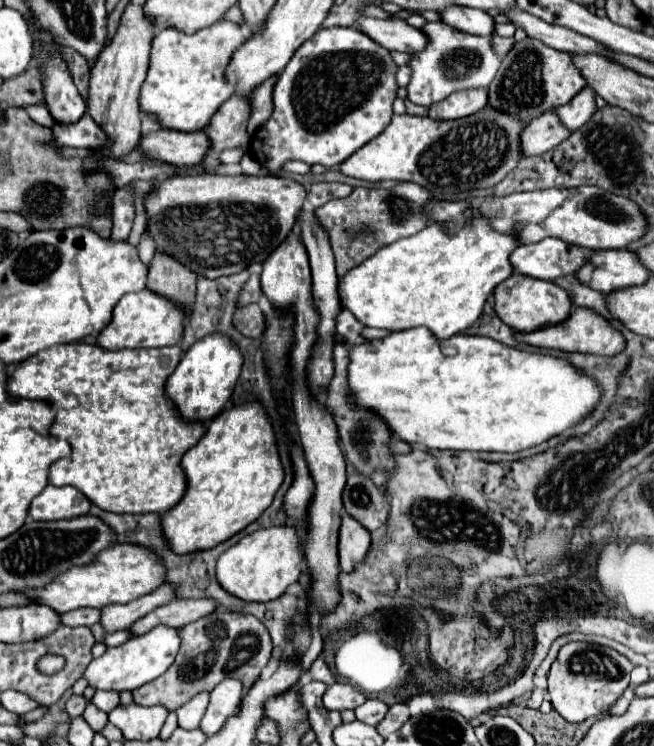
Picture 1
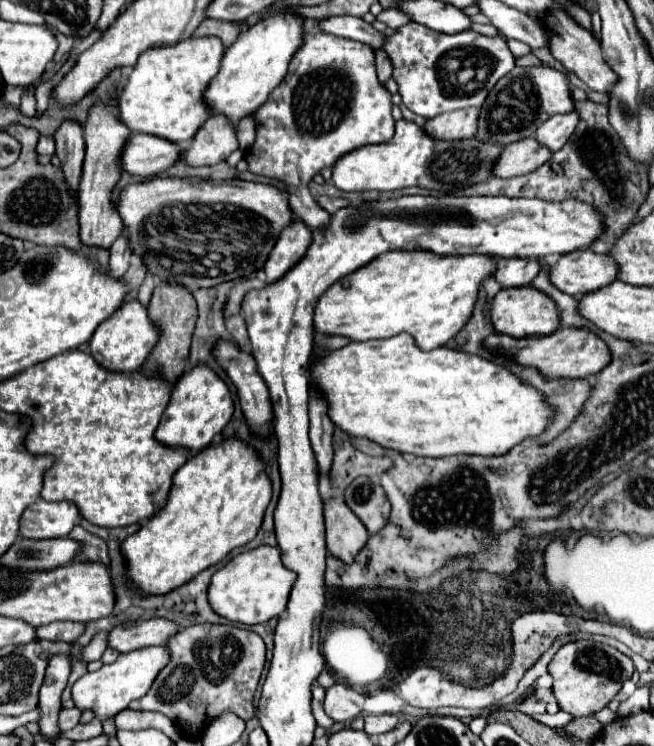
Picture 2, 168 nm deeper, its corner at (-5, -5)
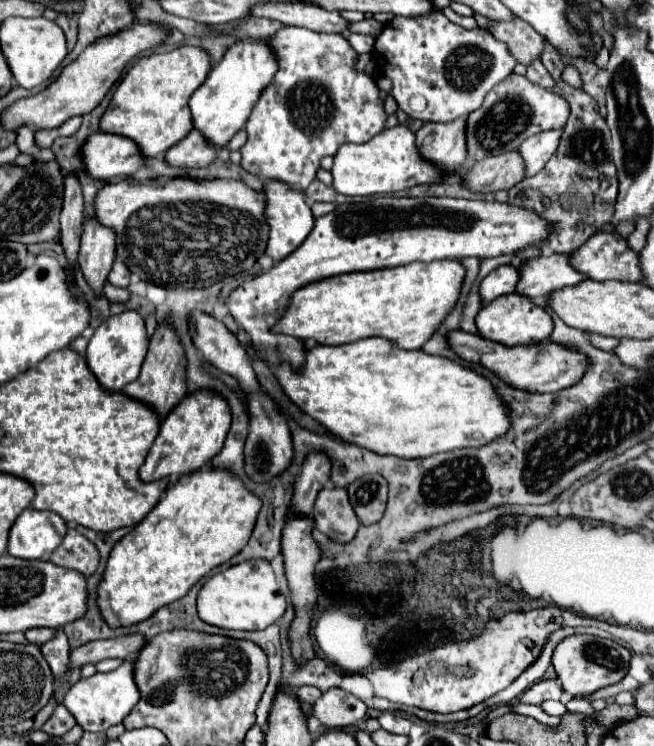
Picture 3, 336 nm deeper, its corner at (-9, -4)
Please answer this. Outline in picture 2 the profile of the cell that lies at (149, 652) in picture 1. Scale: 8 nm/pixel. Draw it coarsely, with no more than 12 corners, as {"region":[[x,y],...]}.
{"region":[[164,647],[122,653],[82,675],[74,707],[110,719],[144,697]]}

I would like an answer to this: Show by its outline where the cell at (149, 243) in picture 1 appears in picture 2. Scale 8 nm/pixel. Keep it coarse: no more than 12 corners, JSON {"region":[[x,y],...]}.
{"region":[[148,272],[140,286],[137,299],[148,306],[156,278]]}

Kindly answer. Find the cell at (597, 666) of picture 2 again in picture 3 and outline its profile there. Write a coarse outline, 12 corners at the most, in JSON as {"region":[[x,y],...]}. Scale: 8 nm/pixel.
{"region":[[576,634],[552,664],[568,698],[620,682],[630,650]]}

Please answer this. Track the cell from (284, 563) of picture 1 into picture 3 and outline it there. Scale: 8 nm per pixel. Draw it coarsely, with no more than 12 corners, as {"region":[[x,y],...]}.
{"region":[[264,558],[214,574],[198,616],[228,630],[264,630],[286,596]]}

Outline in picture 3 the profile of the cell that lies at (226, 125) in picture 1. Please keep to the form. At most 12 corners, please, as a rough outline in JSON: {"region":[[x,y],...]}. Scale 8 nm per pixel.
{"region":[[198,130],[166,152],[168,164],[204,168],[220,148]]}

